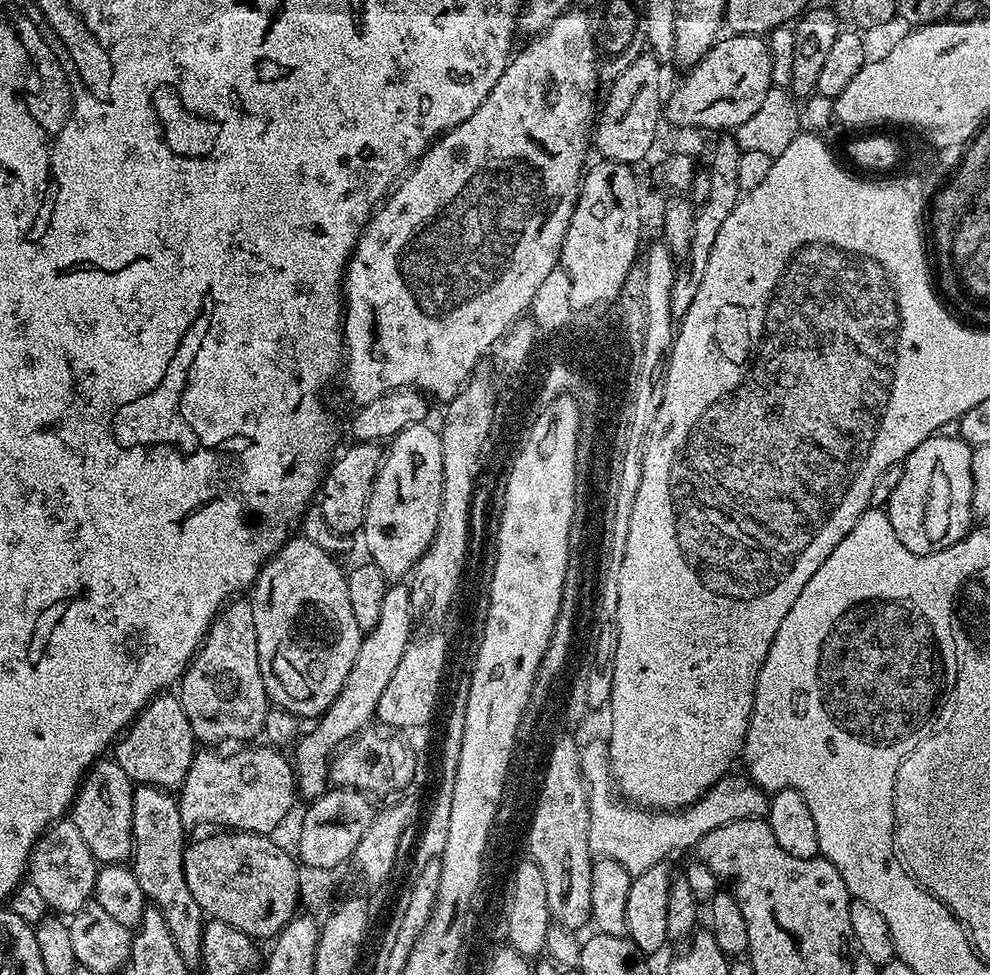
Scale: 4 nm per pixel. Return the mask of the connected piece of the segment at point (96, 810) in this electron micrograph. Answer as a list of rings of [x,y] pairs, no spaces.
[[[112,758],[96,761],[85,775],[70,809],[79,841],[88,846],[97,863],[125,863],[133,853],[132,804],[135,783]]]

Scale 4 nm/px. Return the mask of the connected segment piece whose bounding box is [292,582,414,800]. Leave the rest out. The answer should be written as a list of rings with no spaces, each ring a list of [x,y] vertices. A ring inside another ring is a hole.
[[[396,582],[387,587],[387,592],[396,592],[392,600],[400,600],[400,604],[396,604],[396,612],[384,612],[380,608],[380,618],[373,629],[361,639],[358,657],[355,658],[354,666],[351,667],[338,698],[317,719],[317,725],[310,732],[305,731],[295,743],[292,765],[297,793],[302,798],[313,800],[323,795],[330,784],[332,757],[342,745],[360,734],[375,719],[380,697],[404,656],[414,632],[409,590],[410,586],[404,582]]]

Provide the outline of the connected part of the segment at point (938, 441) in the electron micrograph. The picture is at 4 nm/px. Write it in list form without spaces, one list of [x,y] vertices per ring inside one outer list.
[[[937,434],[929,440],[924,440],[903,460],[902,479],[899,480],[898,486],[894,486],[894,494],[890,494],[886,505],[886,511],[890,518],[890,526],[894,526],[894,534],[898,534],[898,542],[902,542],[902,546],[906,546],[906,550],[910,550],[919,556],[922,554],[934,554],[936,550],[946,546],[954,546],[954,542],[958,542],[962,537],[967,536],[974,528],[974,513],[972,511],[972,454],[974,448],[973,445],[960,439],[959,435],[944,435],[948,434]]]

